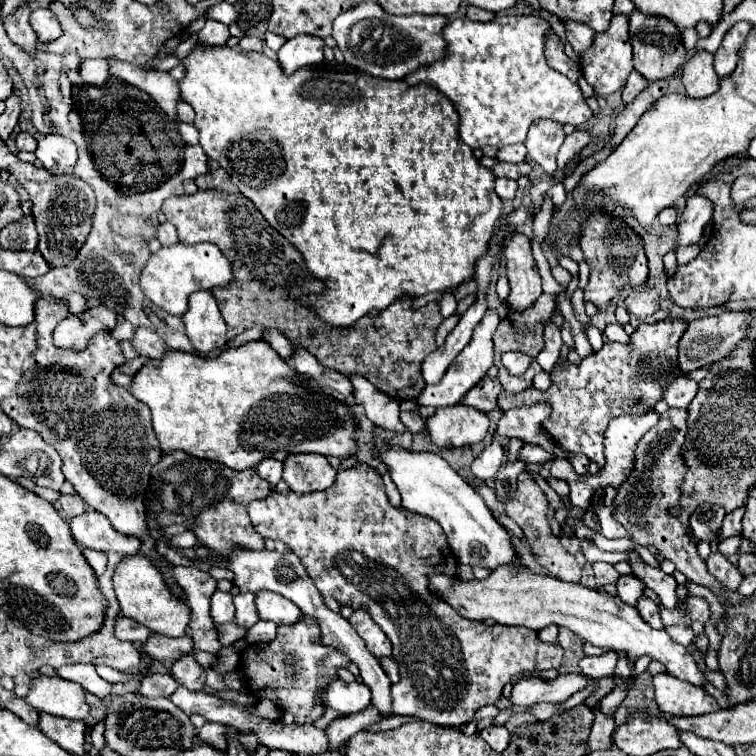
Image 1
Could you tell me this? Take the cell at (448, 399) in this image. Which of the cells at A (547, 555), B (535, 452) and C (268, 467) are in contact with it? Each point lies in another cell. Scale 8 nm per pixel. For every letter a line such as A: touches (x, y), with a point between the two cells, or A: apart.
A: apart
B: apart
C: apart

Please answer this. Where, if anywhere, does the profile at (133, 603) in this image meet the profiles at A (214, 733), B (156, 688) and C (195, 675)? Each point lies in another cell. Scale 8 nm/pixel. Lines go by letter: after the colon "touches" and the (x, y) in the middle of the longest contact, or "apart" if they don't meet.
A: apart
B: apart
C: apart

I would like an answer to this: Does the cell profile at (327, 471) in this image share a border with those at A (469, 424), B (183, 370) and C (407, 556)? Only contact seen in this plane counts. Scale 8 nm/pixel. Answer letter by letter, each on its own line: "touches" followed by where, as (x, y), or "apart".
A: apart
B: touches (306, 452)
C: touches (316, 490)

